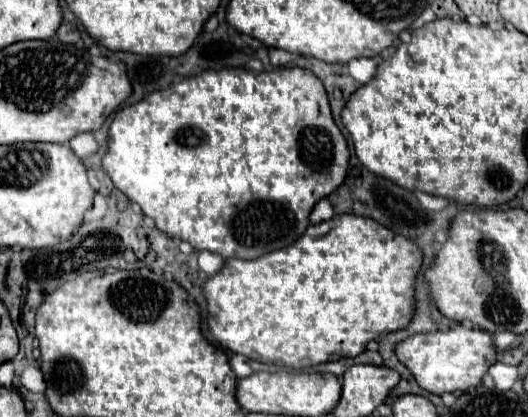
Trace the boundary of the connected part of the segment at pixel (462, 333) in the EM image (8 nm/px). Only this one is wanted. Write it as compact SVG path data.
M456 325L446 333L434 331L408 337L396 347L396 355L412 371L418 385L436 395L466 391L468 387L478 385L488 369L498 361L494 337L488 331L466 329L462 325Z

